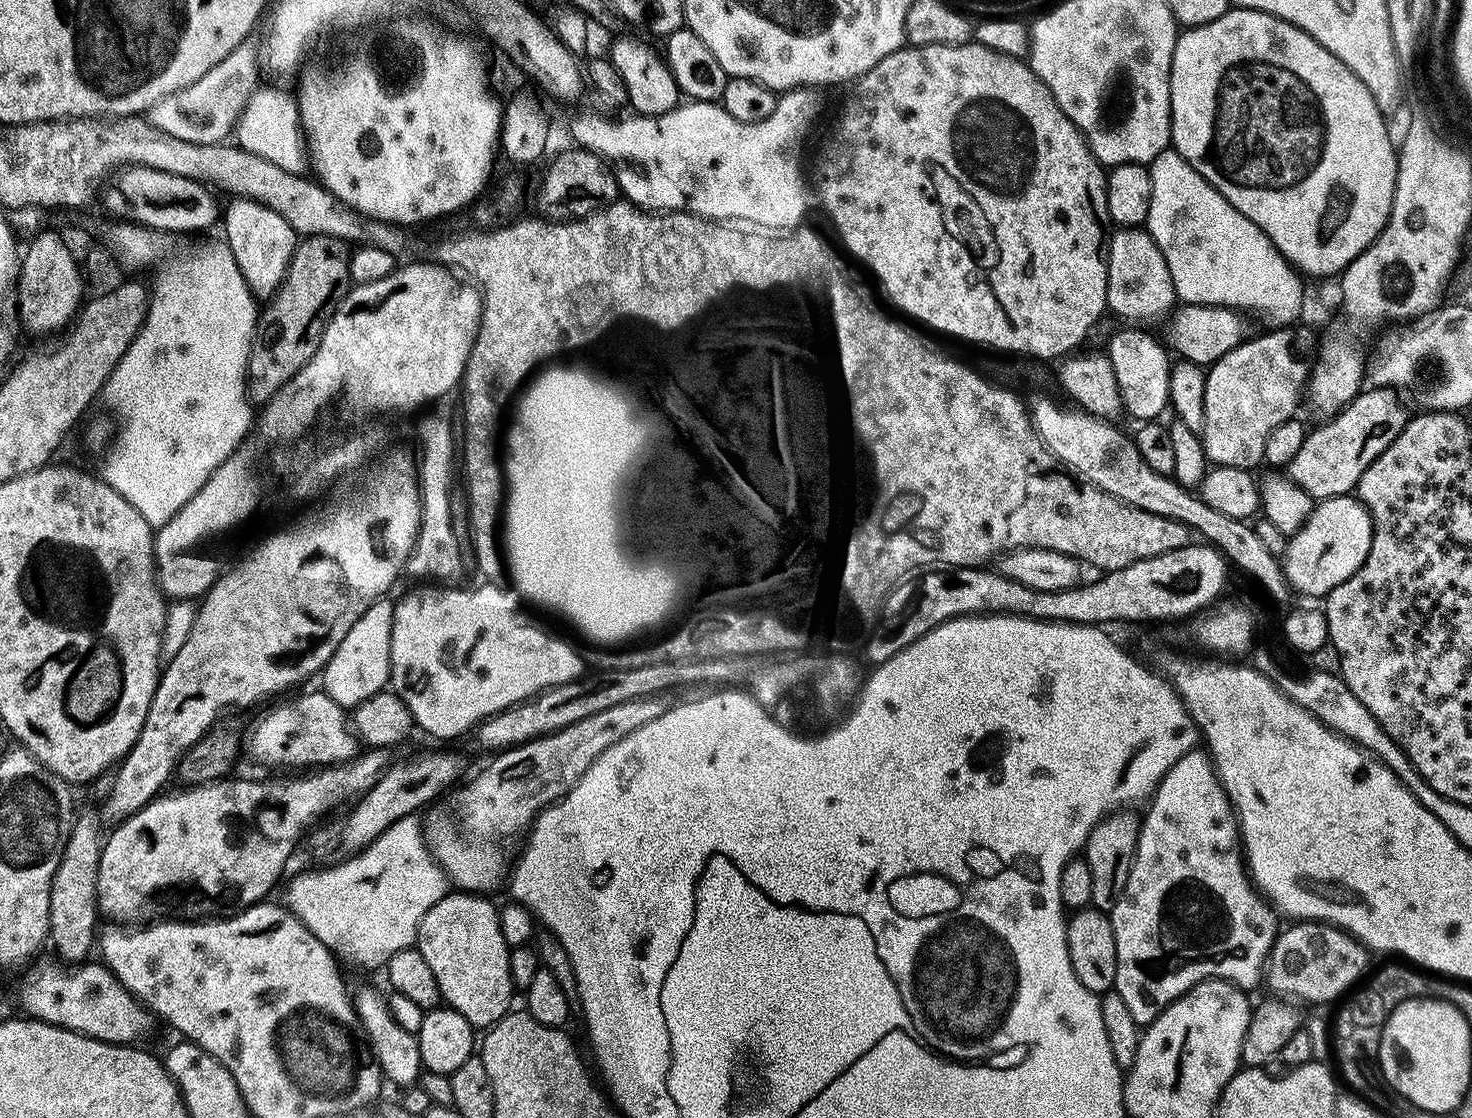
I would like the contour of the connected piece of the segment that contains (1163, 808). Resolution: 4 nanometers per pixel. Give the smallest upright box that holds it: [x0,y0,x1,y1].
[1110,750,1277,1026]

